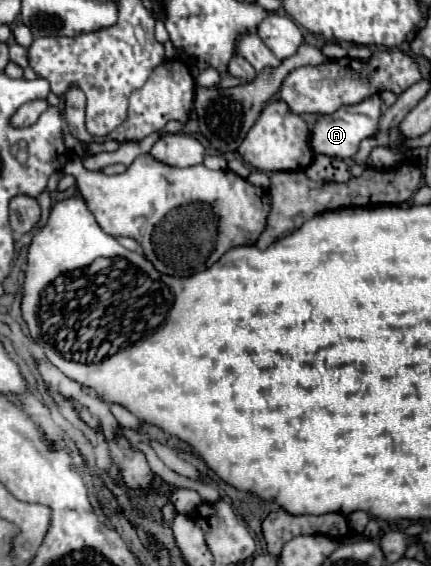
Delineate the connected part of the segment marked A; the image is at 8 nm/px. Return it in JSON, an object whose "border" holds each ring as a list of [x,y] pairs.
{"border":[[[373,94],[373,96],[365,98],[359,104],[341,106],[333,114],[317,116],[315,124],[309,128],[309,142],[311,142],[313,152],[329,156],[329,158],[351,158],[357,152],[359,142],[377,132],[379,116],[381,116],[381,98],[379,98],[379,94]]]}

